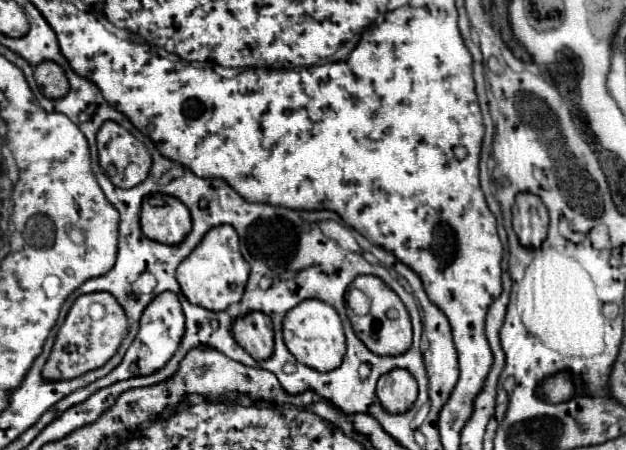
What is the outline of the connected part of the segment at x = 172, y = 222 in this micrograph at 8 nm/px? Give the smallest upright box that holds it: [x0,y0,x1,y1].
[141,195,191,245]

